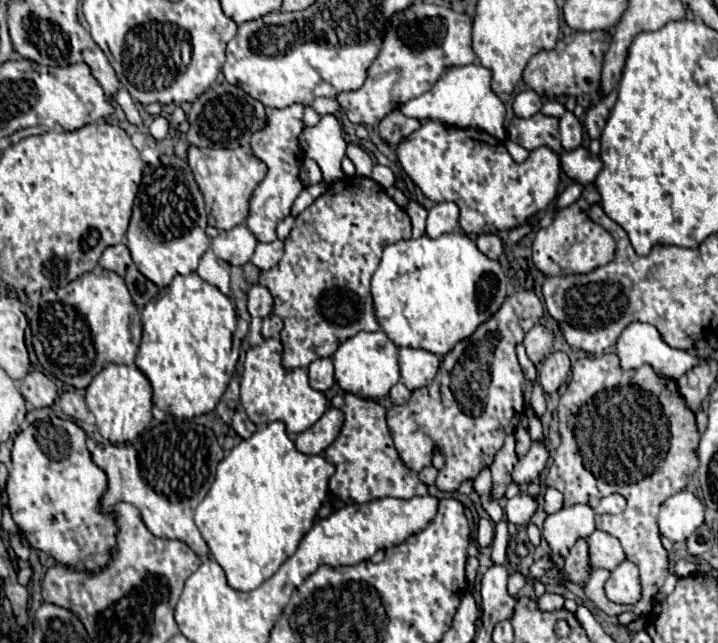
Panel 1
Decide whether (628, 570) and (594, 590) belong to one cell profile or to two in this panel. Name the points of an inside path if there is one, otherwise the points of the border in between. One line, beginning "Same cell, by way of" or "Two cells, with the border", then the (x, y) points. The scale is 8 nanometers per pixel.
Two cells, with the border (609, 571), (608, 580), (606, 580), (606, 583), (604, 584), (604, 590), (606, 591), (606, 596), (608, 597), (608, 600), (616, 604), (632, 606)

